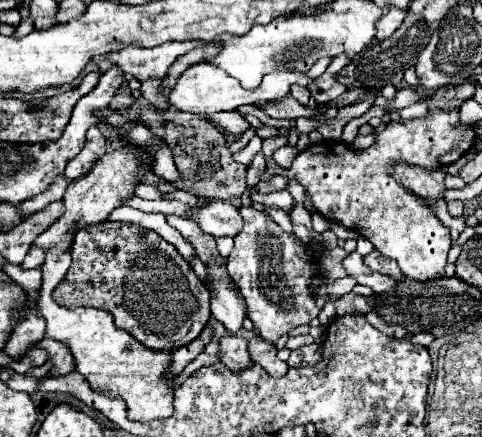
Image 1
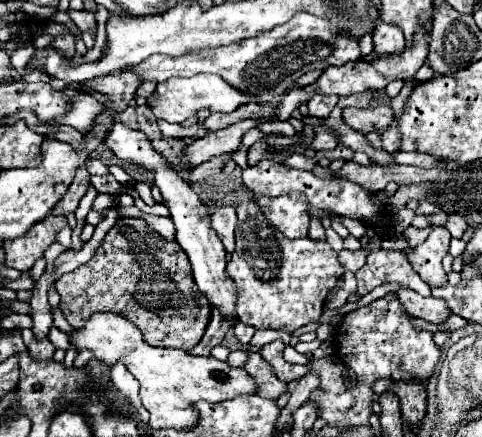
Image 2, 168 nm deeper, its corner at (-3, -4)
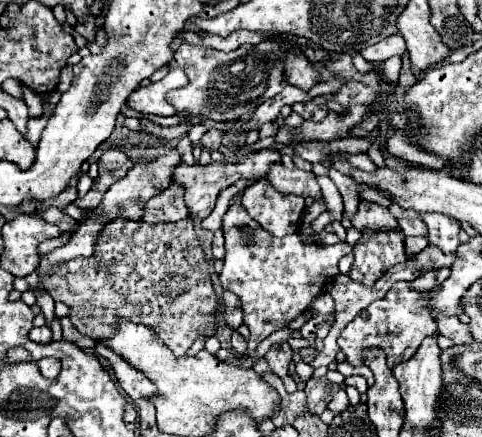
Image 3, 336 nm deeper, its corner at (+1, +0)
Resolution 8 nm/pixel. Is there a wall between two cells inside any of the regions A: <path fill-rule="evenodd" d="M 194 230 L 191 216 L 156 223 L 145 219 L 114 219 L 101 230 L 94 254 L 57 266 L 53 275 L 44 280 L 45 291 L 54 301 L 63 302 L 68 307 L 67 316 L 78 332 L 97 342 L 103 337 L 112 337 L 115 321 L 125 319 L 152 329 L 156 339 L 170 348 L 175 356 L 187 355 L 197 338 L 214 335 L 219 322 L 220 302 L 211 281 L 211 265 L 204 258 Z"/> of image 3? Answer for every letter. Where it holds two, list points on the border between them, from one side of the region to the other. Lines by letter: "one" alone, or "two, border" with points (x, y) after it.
A: one

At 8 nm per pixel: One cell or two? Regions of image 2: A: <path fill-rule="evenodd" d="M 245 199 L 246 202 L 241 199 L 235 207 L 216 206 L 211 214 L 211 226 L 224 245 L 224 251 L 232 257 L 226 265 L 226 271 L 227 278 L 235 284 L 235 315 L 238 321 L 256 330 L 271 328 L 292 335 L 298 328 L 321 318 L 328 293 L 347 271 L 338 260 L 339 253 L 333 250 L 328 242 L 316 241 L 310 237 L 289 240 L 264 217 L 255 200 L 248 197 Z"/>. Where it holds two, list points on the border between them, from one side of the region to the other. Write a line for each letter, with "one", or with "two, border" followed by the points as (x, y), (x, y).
A: two, border (235, 207), (237, 219), (233, 232), (234, 248), (231, 255)

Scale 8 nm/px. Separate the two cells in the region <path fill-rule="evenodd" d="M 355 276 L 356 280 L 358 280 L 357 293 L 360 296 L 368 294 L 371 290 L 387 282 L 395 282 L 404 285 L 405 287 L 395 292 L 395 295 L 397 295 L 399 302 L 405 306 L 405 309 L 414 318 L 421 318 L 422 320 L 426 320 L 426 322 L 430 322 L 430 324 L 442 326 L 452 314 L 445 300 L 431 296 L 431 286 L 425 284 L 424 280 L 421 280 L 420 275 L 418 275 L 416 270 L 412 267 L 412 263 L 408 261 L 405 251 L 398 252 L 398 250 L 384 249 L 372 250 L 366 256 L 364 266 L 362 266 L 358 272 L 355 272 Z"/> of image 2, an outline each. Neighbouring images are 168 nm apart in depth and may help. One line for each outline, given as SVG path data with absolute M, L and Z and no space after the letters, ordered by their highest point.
M372 250L366 256L364 266L355 272L355 276L358 280L357 293L360 296L387 282L402 284L421 296L431 295L431 286L421 280L412 263L408 261L405 251Z
M407 287L398 290L395 295L397 295L399 302L405 306L411 316L426 320L430 324L442 326L452 314L450 308L446 305L446 301L438 297L431 295L428 295L428 297L421 296L421 294L417 294Z

